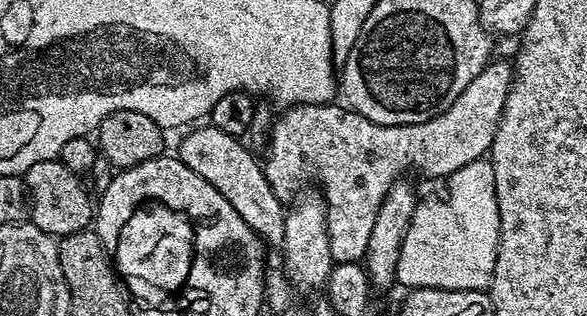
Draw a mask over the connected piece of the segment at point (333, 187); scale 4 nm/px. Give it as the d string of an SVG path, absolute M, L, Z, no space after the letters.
M491 59L486 68L448 106L446 112L433 116L428 122L415 124L377 124L360 114L350 111L337 103L295 104L287 107L282 117L273 121L269 129L270 161L265 161L266 176L270 180L276 198L283 202L295 199L303 191L302 183L315 176L322 183L320 195L326 201L326 225L328 242L332 246L332 258L339 264L357 264L368 250L368 238L372 238L372 226L376 226L376 216L388 190L397 180L403 179L409 168L419 168L426 176L450 177L453 172L483 159L489 153L500 126L504 102L510 93L510 83L514 81L511 61Z

